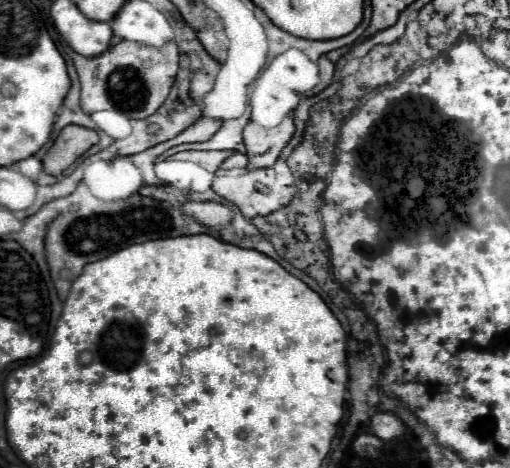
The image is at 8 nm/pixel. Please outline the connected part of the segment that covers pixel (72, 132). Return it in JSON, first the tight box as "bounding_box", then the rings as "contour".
{"bounding_box":[44,124,98,176],"contour":[[[70,124],[66,126],[56,142],[52,144],[52,150],[44,156],[44,172],[58,176],[62,174],[78,156],[82,156],[90,146],[98,142],[98,132],[92,128]]]}

